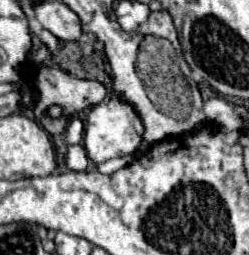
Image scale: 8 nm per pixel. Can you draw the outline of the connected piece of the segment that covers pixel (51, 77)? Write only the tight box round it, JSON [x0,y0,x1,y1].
[33,65,107,135]

